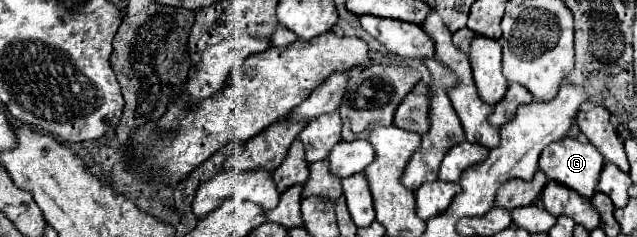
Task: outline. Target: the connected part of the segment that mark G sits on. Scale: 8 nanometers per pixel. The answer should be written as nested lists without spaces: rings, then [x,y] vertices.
[[[565,137],[561,141],[555,141],[553,145],[549,145],[541,153],[539,169],[545,171],[547,179],[553,179],[553,181],[577,191],[581,197],[591,199],[595,189],[597,189],[597,183],[599,183],[599,175],[601,175],[601,169],[603,169],[603,157],[601,157],[601,153],[597,151],[595,145],[583,143],[579,139]]]

